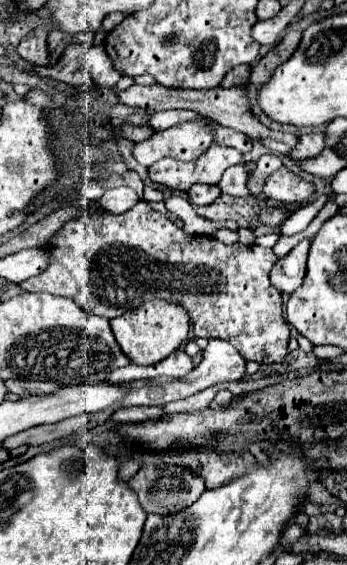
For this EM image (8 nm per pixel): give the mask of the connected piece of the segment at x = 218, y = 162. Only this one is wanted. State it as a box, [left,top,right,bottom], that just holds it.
[149,145,241,193]

